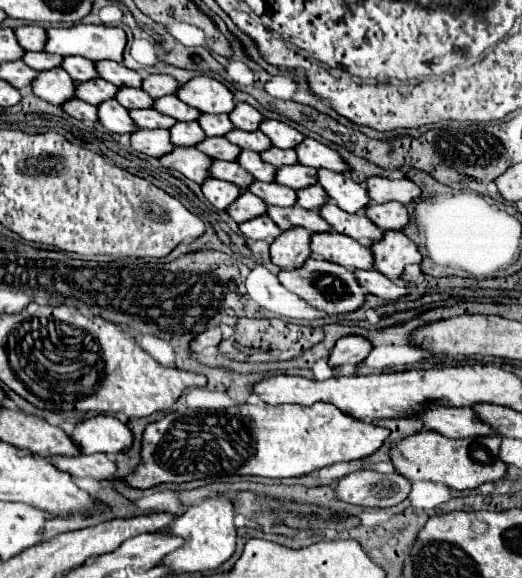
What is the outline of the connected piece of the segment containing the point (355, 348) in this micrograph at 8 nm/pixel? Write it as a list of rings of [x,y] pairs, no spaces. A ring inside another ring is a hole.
[[[346,335],[346,337],[340,337],[330,353],[330,367],[340,367],[344,363],[350,363],[350,365],[358,365],[362,363],[368,353],[374,349],[374,345],[362,337],[362,335]]]

